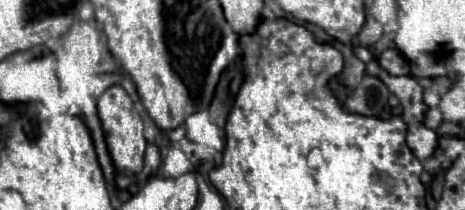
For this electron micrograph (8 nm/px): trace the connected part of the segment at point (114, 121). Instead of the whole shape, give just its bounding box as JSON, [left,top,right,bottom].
[99,85,147,173]

